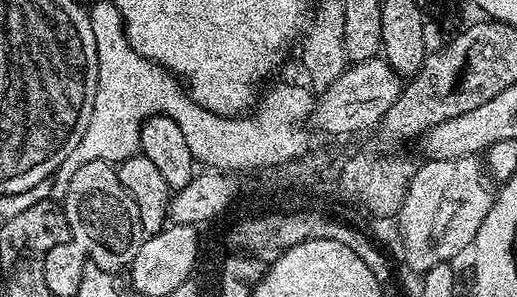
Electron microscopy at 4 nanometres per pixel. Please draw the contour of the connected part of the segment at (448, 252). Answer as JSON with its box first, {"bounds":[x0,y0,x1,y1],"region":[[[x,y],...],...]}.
{"bounds":[397,156,493,274],"region":[[[479,156],[452,160],[424,159],[422,163],[416,167],[407,183],[407,193],[403,196],[397,217],[399,236],[403,239],[403,260],[416,274],[427,272],[438,264],[454,261],[454,256],[466,248],[468,251],[475,243],[477,230],[481,230],[481,222],[485,222],[485,214],[489,214],[493,199],[492,189],[487,189],[485,168]]]}

